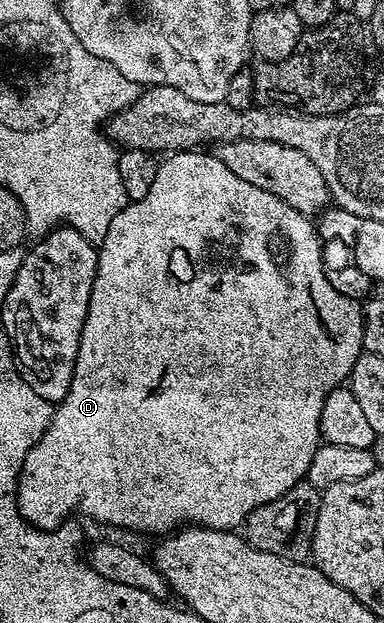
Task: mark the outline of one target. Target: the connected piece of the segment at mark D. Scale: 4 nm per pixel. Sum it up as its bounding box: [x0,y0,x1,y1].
[16,151,364,535]

